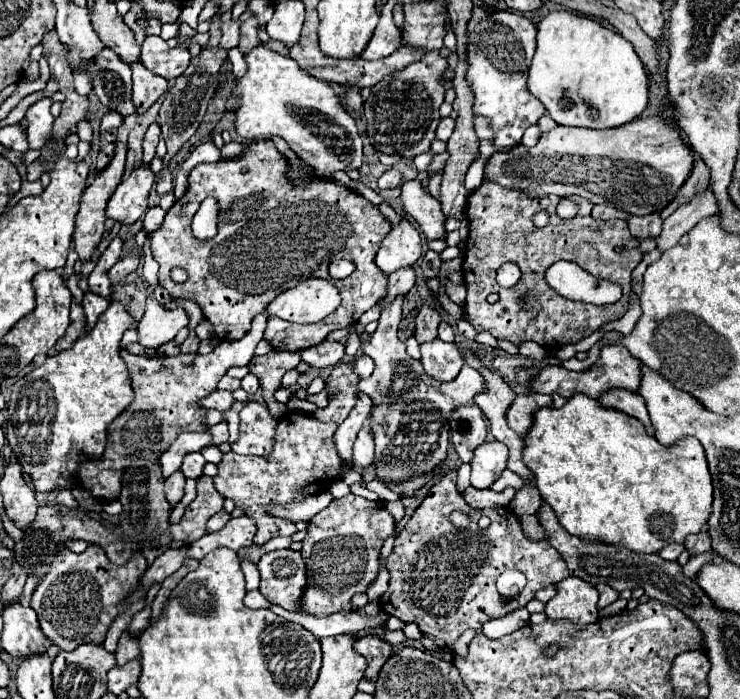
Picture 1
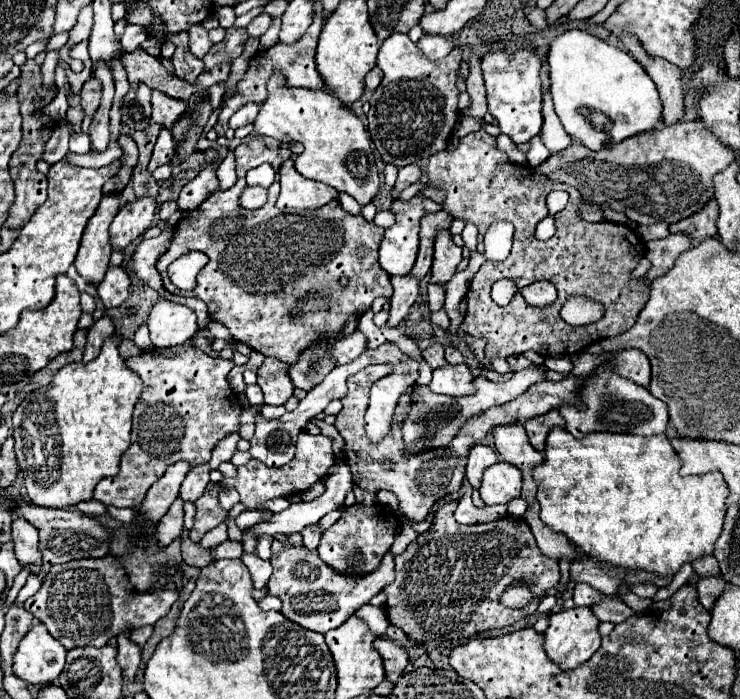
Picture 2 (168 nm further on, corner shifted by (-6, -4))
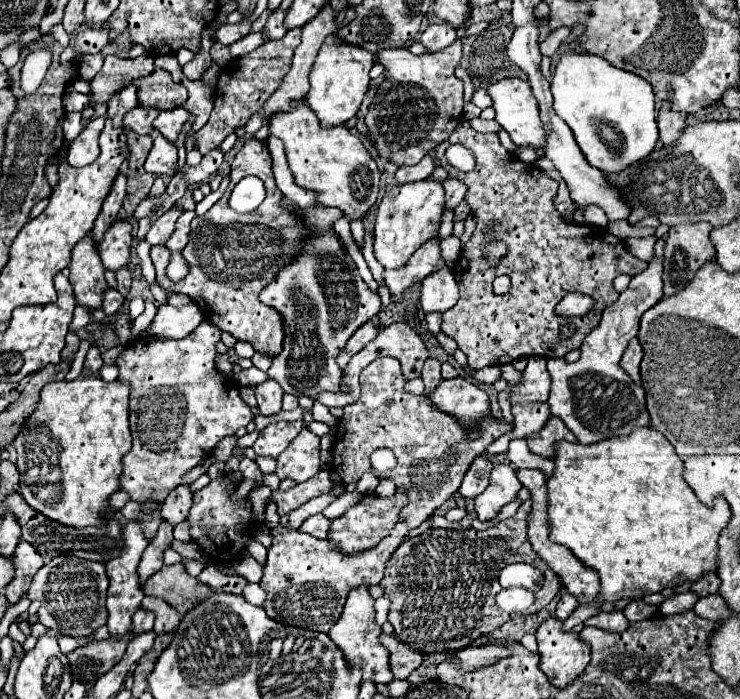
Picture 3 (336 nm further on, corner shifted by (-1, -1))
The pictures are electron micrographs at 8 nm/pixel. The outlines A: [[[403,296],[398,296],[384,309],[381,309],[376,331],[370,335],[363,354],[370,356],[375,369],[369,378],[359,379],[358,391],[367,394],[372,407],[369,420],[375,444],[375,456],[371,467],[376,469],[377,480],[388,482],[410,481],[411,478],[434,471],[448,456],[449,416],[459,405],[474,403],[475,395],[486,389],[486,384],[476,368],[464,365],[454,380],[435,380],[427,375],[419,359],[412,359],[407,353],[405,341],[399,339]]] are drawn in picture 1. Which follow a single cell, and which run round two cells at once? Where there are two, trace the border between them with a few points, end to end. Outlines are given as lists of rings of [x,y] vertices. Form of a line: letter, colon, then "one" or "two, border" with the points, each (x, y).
A: one

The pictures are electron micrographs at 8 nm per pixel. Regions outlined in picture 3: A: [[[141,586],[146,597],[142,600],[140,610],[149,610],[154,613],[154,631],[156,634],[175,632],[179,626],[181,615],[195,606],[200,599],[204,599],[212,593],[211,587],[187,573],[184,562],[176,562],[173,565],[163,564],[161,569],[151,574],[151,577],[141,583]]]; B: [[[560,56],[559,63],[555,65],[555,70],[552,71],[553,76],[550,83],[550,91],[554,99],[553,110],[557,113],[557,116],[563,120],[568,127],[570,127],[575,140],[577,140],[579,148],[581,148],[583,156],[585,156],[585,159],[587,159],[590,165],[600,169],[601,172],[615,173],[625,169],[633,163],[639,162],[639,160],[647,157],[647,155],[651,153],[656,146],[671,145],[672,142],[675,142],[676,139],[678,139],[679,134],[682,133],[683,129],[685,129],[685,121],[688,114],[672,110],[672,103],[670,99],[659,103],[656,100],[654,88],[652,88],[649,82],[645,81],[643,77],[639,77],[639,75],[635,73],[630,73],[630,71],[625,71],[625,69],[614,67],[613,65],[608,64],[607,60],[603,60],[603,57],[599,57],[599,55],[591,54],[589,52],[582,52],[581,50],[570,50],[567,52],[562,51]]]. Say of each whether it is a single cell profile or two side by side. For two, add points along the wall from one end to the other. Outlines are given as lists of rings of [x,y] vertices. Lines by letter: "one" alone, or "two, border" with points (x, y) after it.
A: two, border (146, 596), (151, 595), (163, 598), (181, 614)
B: two, border (659, 103), (656, 116), (657, 141), (659, 144)

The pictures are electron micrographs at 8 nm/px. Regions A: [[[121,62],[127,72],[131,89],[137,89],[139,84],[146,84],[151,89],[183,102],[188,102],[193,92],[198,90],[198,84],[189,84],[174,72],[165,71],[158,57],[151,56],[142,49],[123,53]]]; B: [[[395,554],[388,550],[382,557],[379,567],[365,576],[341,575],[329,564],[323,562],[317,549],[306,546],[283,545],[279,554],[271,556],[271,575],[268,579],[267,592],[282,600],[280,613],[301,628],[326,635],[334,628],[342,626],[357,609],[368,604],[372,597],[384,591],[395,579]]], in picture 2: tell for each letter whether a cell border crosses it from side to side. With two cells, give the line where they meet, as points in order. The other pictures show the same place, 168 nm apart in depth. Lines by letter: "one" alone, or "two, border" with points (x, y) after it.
A: one
B: one

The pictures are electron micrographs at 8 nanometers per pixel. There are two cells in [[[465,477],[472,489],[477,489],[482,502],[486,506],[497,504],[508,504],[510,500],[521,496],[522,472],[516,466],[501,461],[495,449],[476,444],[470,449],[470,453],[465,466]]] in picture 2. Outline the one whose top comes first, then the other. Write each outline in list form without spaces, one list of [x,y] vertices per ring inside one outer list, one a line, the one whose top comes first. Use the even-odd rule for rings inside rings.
[[[481,443],[473,446],[465,466],[465,477],[470,483],[469,486],[472,489],[480,489],[484,470],[498,461],[500,459],[495,449]]]
[[[498,461],[483,472],[480,489],[477,489],[486,506],[508,504],[521,496],[522,472],[516,466]]]

